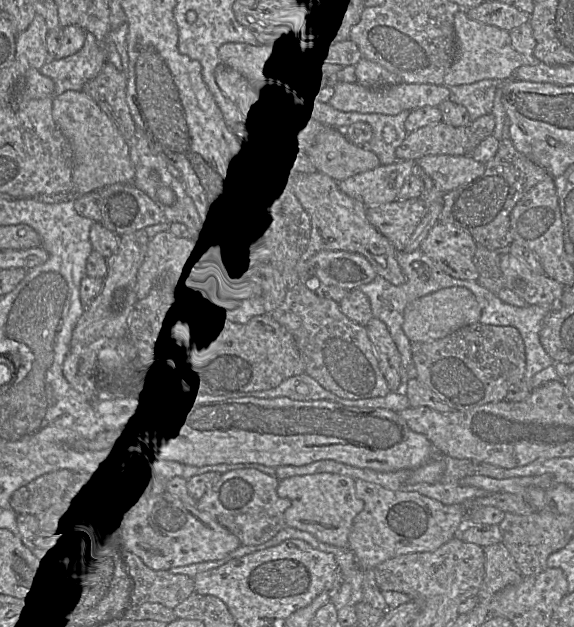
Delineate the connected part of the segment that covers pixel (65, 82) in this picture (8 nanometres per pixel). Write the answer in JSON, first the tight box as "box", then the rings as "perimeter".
{"box":[39,33,107,98],"perimeter":[[[91,33],[86,34],[83,47],[75,54],[61,59],[51,59],[39,70],[54,81],[53,98],[66,91],[81,91],[107,61],[107,51]]]}

